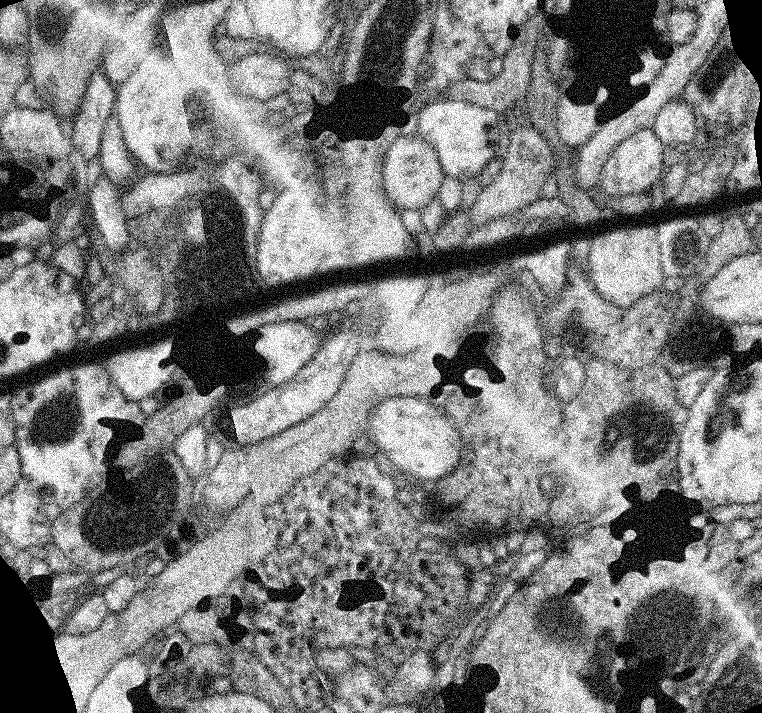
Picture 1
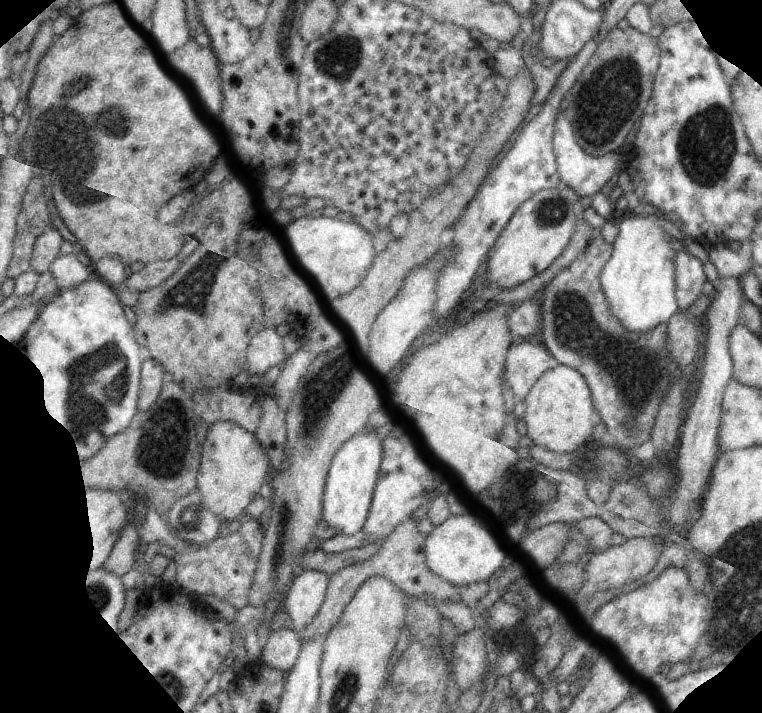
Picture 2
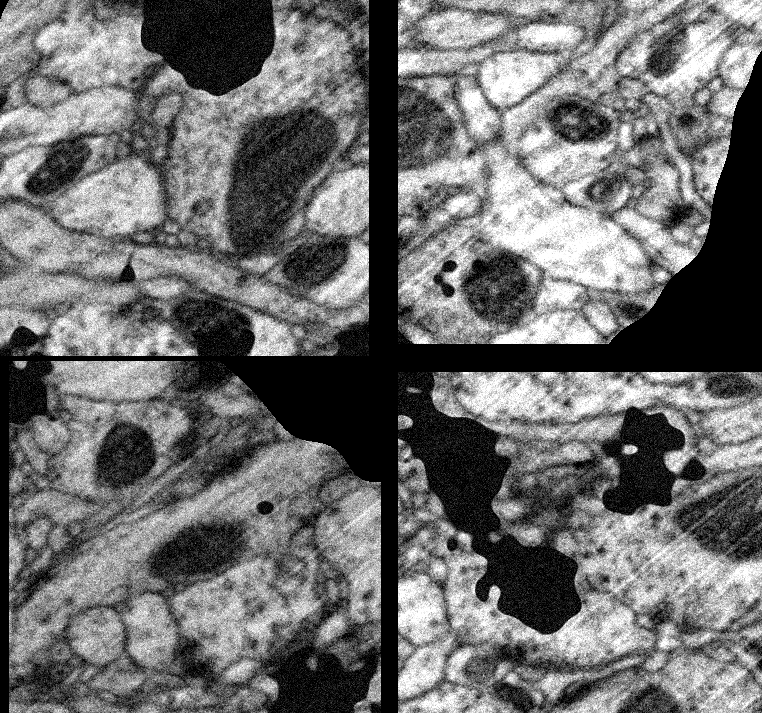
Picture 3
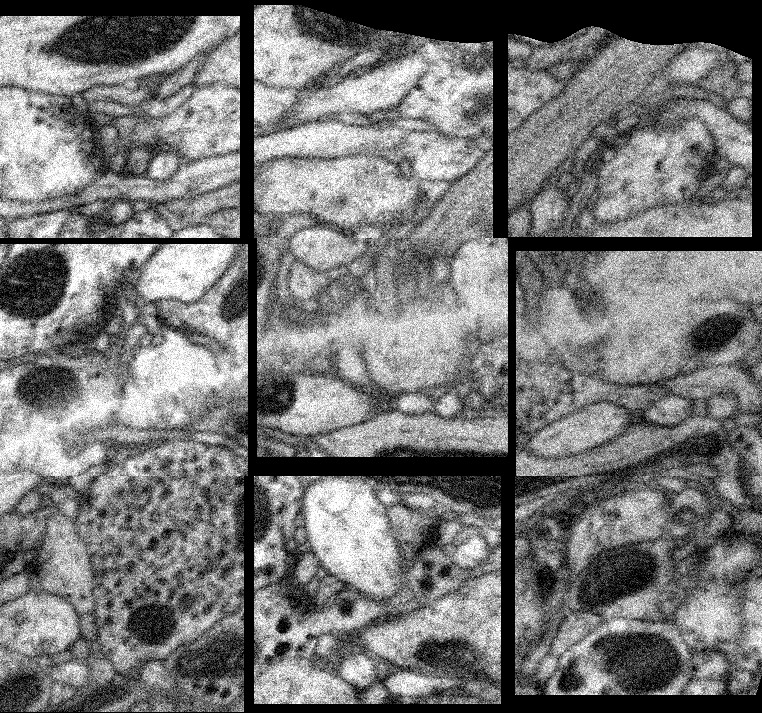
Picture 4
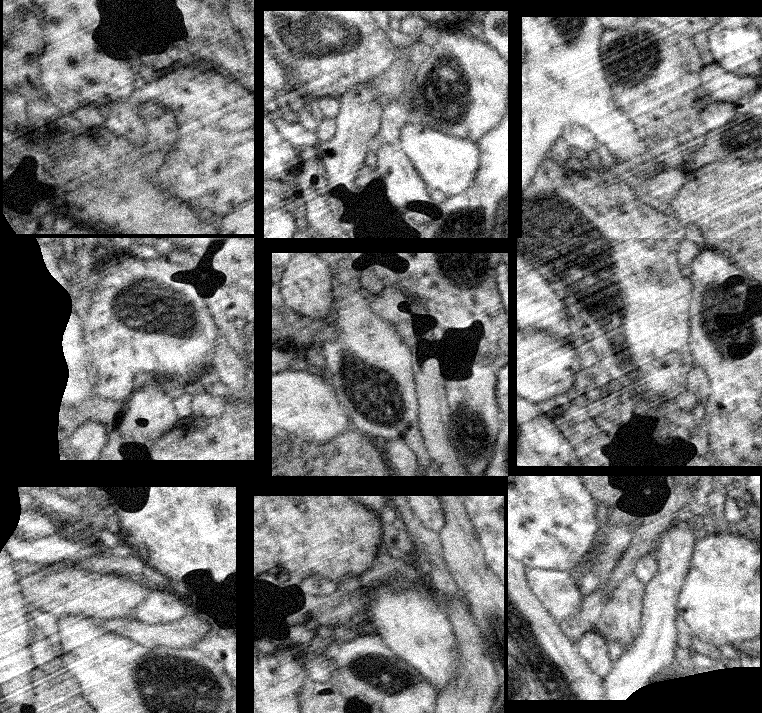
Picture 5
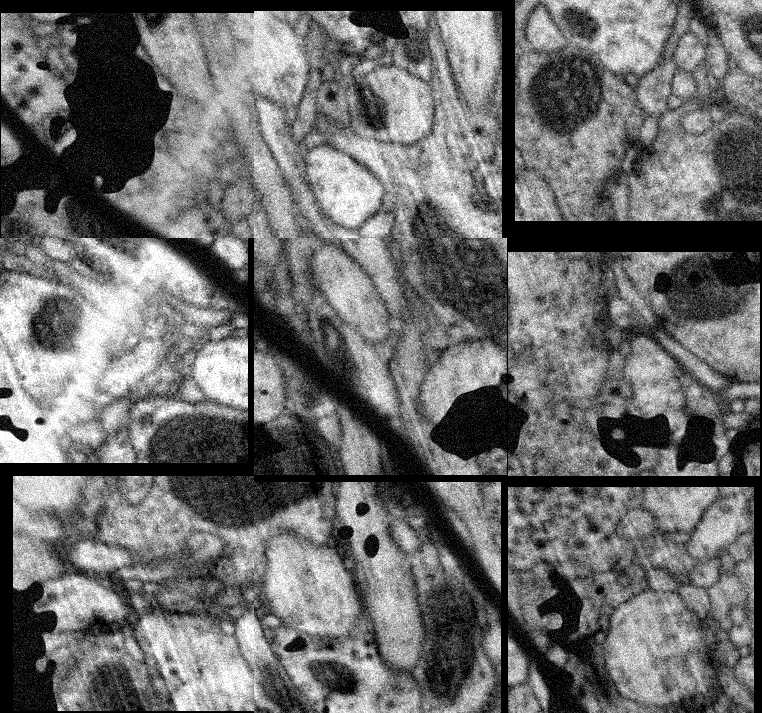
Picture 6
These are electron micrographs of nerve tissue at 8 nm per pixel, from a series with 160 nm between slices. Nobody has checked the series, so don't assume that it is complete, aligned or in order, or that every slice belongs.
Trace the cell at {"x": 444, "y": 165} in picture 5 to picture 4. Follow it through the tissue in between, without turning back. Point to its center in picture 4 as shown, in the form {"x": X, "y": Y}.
{"x": 593, "y": 425}

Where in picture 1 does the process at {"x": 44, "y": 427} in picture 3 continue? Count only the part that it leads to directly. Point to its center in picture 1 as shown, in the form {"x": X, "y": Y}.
{"x": 261, "y": 75}

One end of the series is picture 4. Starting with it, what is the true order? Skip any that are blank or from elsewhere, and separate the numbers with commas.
4, 2, 1, 6, 3, 5

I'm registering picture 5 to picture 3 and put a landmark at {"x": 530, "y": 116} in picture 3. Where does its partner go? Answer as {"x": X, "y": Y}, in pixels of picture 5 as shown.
{"x": 465, "y": 122}

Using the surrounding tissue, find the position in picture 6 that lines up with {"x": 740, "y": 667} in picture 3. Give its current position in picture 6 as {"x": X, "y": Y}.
{"x": 622, "y": 202}

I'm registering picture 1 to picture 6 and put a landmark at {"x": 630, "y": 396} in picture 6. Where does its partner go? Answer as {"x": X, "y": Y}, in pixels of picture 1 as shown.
{"x": 437, "y": 591}

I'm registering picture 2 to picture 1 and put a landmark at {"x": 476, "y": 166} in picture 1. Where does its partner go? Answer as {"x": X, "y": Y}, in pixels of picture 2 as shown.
{"x": 452, "y": 526}

